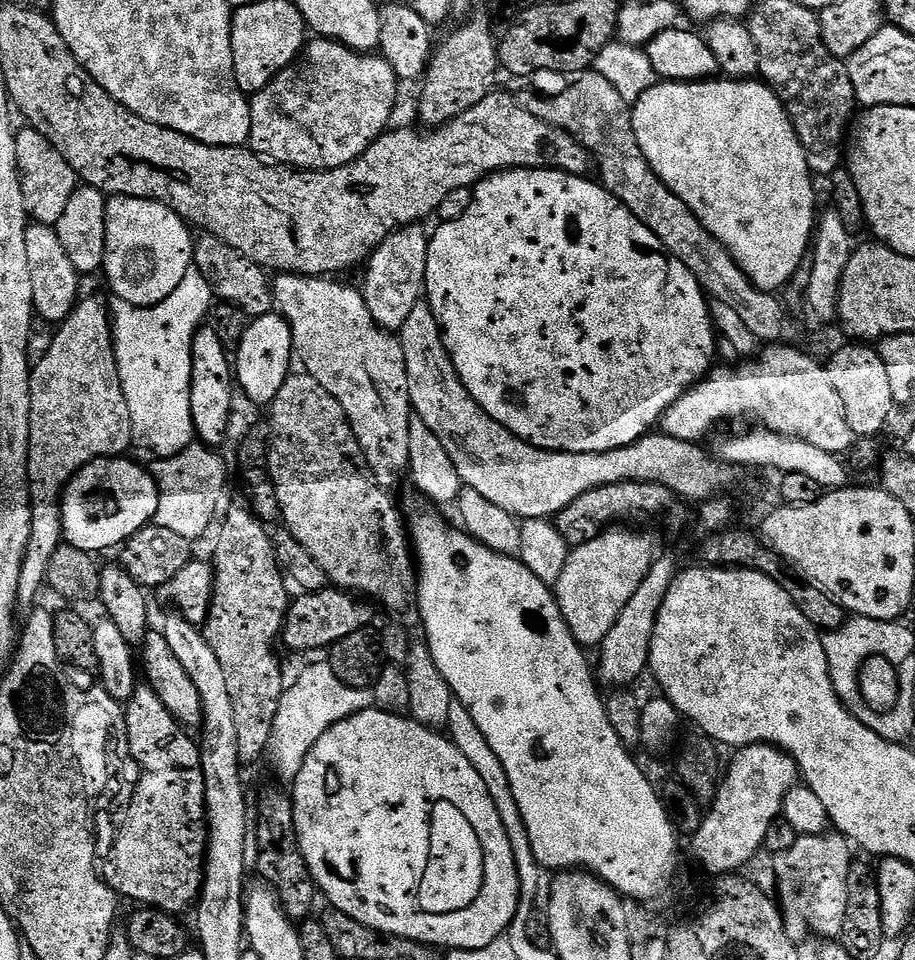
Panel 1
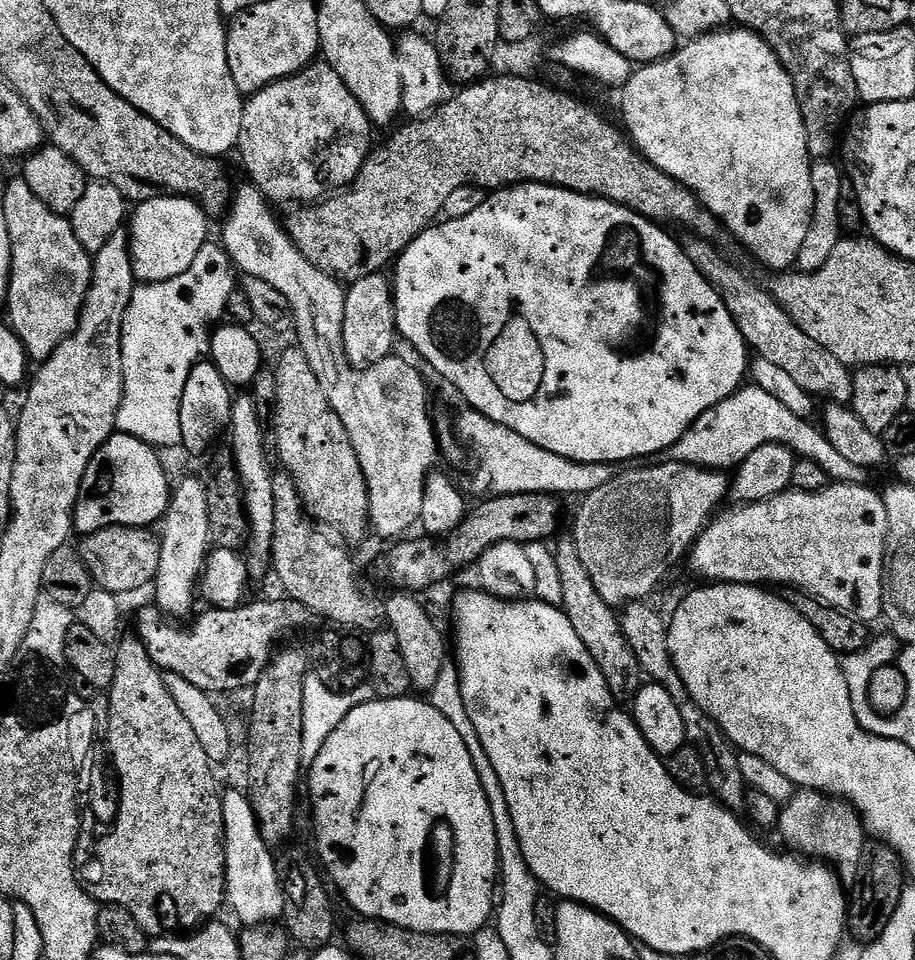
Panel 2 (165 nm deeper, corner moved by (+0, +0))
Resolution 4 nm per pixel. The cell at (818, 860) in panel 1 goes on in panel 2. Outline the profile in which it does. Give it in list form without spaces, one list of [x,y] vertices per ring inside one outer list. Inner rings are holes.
[[[811,790],[797,791],[796,795],[780,810],[778,833],[789,844],[793,853],[816,862],[831,866],[840,877],[841,884],[852,886],[856,883],[858,866],[866,847],[864,821],[853,804],[838,796]]]

